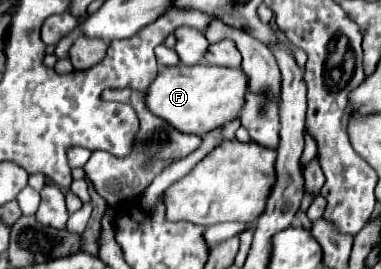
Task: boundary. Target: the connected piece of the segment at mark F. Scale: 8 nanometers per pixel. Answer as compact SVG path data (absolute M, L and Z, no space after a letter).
M178 63L174 67L160 67L158 75L146 89L144 101L150 113L164 119L174 129L192 135L204 135L240 115L246 85L248 79L240 69L212 67L202 63L188 67Z

